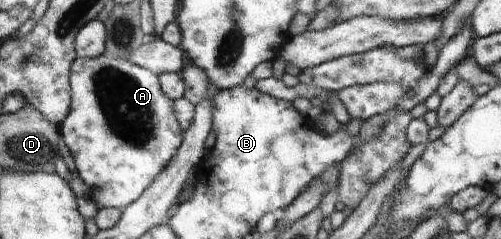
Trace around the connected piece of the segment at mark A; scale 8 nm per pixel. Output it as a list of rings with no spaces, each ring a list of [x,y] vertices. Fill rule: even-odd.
[[[115,56],[113,58],[106,57],[79,57],[73,65],[73,112],[66,118],[62,124],[63,133],[65,134],[66,144],[69,146],[75,163],[77,165],[76,172],[83,178],[85,183],[92,190],[92,200],[101,208],[118,208],[125,210],[135,201],[138,201],[148,188],[158,179],[158,176],[170,165],[170,162],[176,157],[179,149],[185,140],[185,129],[182,127],[180,119],[178,119],[177,102],[166,93],[161,84],[161,76],[154,70],[146,69],[141,65],[135,64],[133,61],[125,60]]]

